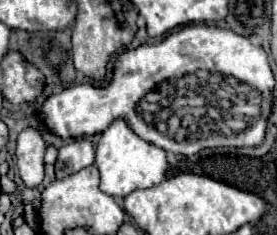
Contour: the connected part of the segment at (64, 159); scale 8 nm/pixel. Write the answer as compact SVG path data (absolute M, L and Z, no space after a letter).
M77 137L59 149L59 157L55 163L57 179L67 177L83 167L89 167L95 161L95 147L87 137Z

